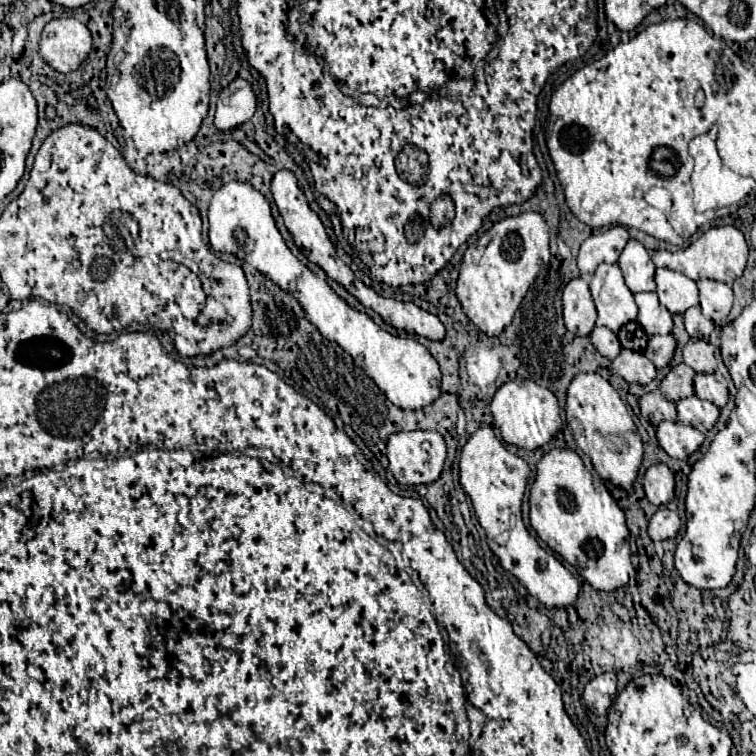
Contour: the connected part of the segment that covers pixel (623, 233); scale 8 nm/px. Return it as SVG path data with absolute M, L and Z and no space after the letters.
M609 227L607 231L593 233L589 239L581 243L577 265L581 275L593 275L599 263L617 263L625 243L629 241L629 233L625 227Z

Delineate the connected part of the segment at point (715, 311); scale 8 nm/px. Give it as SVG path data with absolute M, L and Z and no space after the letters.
M699 279L697 287L699 287L703 315L711 321L725 319L733 307L731 287L719 281L711 281L711 279Z

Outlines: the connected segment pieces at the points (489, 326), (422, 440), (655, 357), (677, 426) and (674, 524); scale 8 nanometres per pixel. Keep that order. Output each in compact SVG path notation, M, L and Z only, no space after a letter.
M529 211L495 223L475 245L465 251L461 263L455 291L465 315L485 335L501 335L501 331L513 321L513 315L531 283L549 263L549 257L549 227L539 213Z
M401 431L393 433L387 441L389 469L401 485L427 485L441 477L447 451L445 441L437 431Z
M655 335L655 337L649 337L649 345L645 349L645 357L657 367L657 369L663 369L669 365L669 361L673 359L673 353L675 353L675 339L673 335Z
M663 421L657 425L657 439L669 457L683 461L701 447L705 435L679 421Z
M661 507L659 511L655 511L649 521L649 537L653 541L671 539L679 533L679 529L681 529L679 515L667 507Z

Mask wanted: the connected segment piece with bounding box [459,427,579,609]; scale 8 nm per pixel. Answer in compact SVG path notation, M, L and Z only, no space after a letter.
M481 427L465 443L461 451L459 469L459 483L473 503L477 521L483 527L487 543L491 551L497 555L501 567L515 575L527 589L527 593L545 607L563 609L573 605L577 601L579 581L563 567L561 561L557 561L553 555L539 547L539 543L527 531L521 519L521 501L531 475L529 465L521 457L509 453L503 447L503 443L495 437L491 427Z

